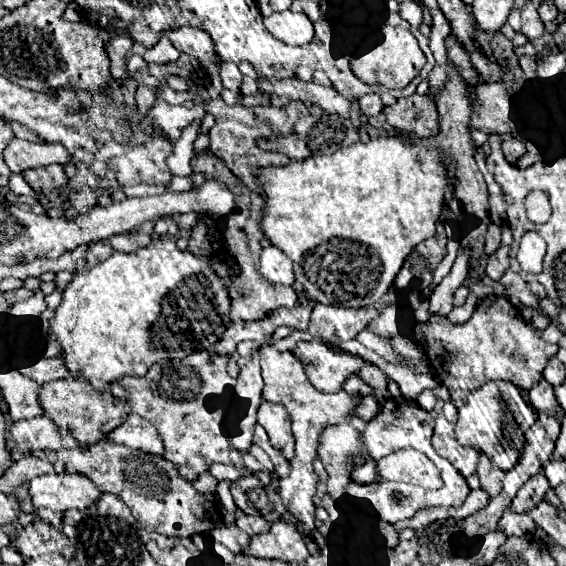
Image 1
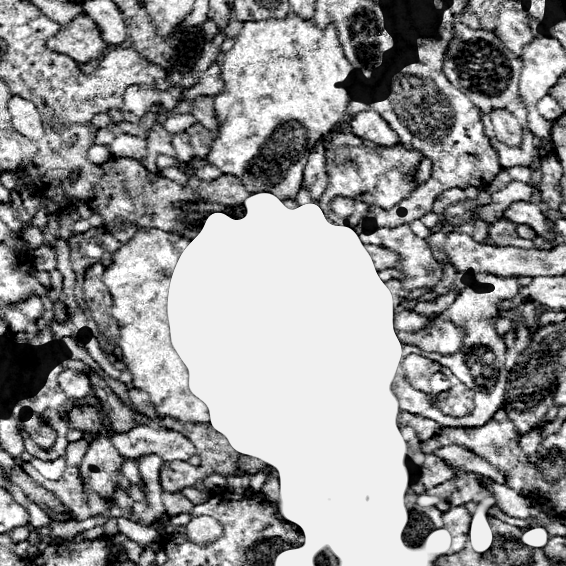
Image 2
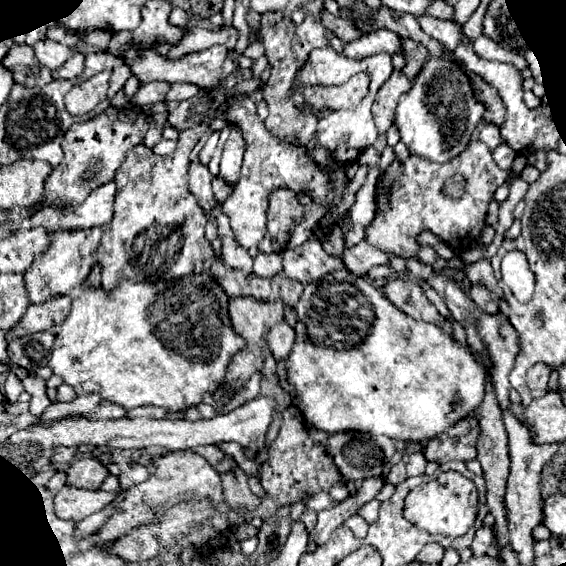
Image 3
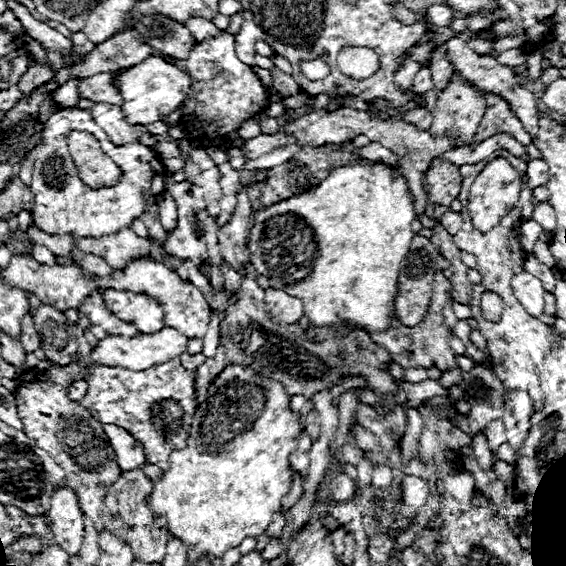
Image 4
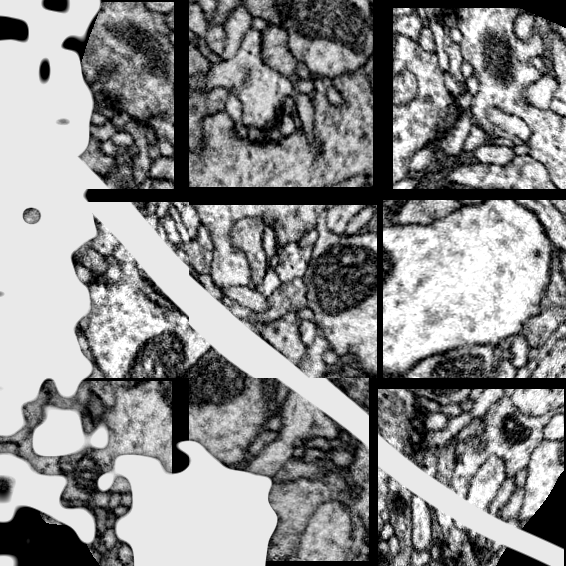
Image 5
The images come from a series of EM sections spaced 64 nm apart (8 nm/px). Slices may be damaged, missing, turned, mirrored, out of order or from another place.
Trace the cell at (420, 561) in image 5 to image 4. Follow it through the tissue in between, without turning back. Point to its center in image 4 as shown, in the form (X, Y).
(496, 432)

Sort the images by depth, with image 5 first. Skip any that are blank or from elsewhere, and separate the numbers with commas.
5, 3, 1, 4, 2

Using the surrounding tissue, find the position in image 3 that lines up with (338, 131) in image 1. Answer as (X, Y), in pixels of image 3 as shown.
(376, 452)

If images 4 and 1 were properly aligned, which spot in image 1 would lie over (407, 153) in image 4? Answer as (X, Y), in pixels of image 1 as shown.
(444, 155)

